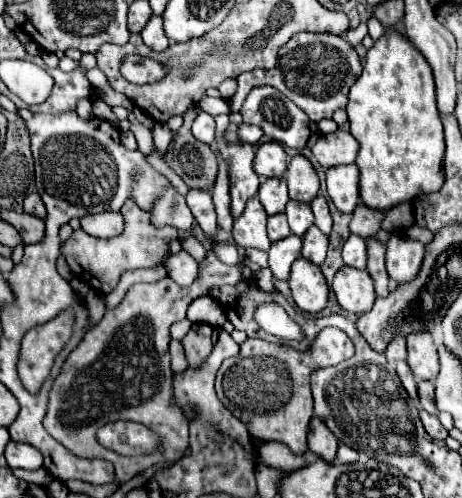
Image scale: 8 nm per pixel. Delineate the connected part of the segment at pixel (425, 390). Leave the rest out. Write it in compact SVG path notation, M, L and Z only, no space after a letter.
M417 381L419 387L419 403L425 411L429 411L431 415L439 415L437 405L433 401L433 383L431 381Z

